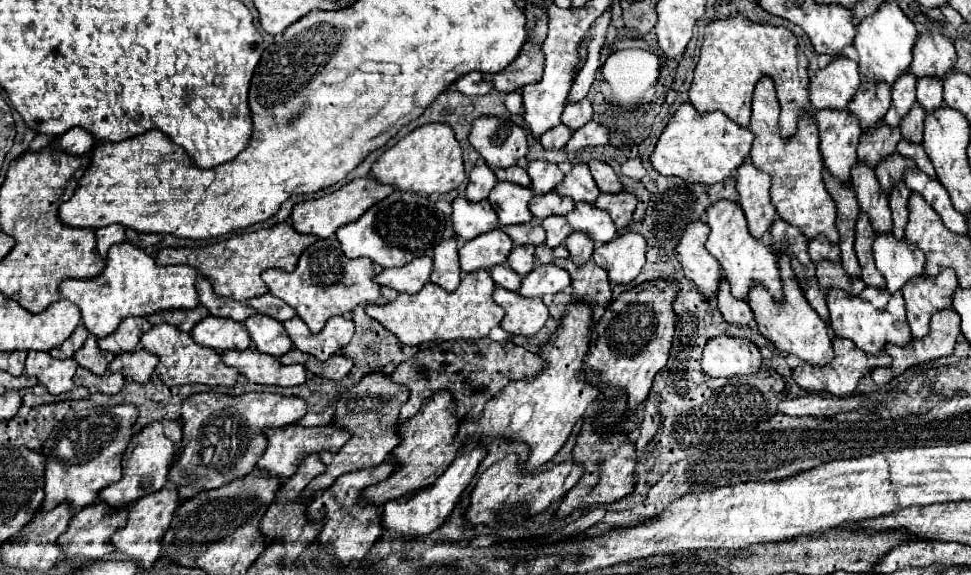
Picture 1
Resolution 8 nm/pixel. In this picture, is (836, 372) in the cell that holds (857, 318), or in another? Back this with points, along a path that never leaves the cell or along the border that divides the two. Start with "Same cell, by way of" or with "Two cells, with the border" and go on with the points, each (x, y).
Two cells, with the border (833, 336), (851, 340), (861, 351), (871, 355), (878, 355), (884, 352)

